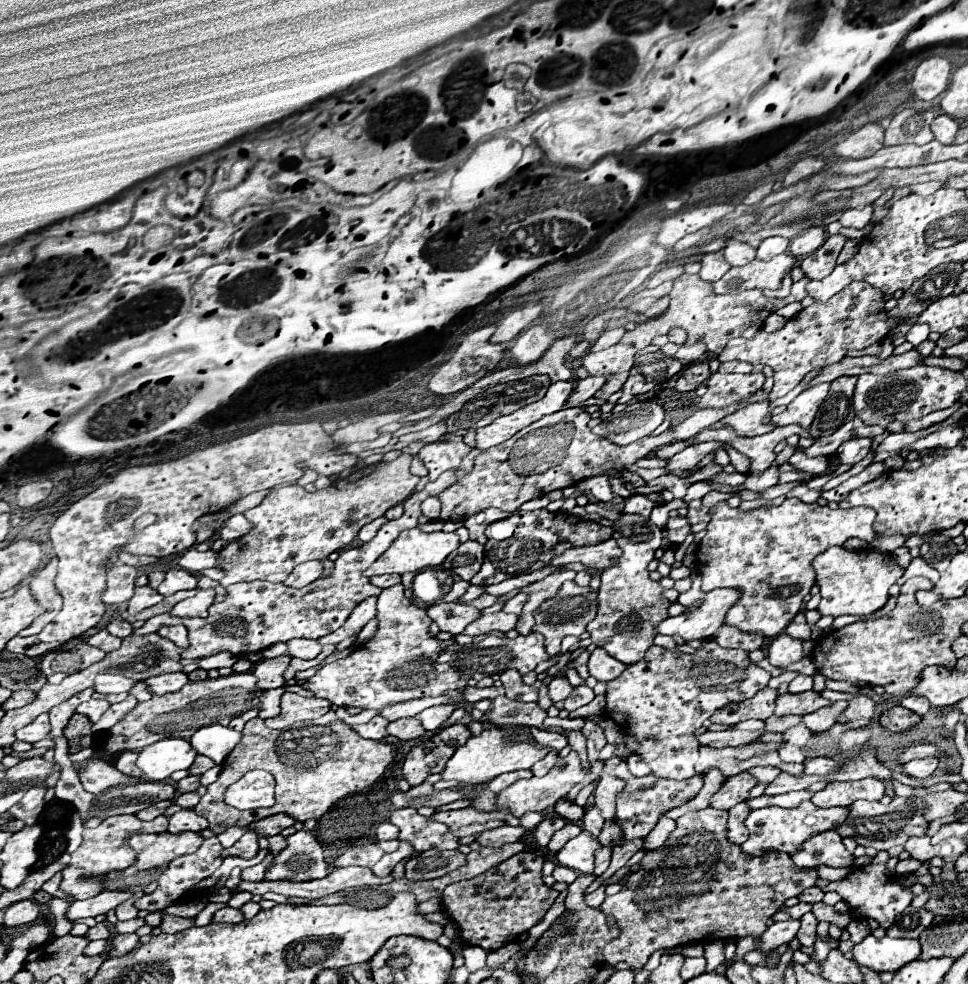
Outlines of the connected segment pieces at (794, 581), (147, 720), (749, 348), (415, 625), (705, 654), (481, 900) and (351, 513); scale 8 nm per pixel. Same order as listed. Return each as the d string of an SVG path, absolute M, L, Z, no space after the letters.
M786 499L778 507L740 511L720 501L710 509L710 523L696 553L702 591L708 593L716 587L738 589L742 595L728 611L724 623L772 639L802 609L802 599L816 579L810 565L812 559L832 545L844 545L850 537L872 541L876 537L872 523L874 511L868 507L830 509L818 503L808 505L800 499Z
M234 673L228 677L206 679L206 681L190 681L180 691L168 695L152 695L152 699L138 703L124 719L120 719L112 729L102 753L94 753L96 757L110 759L114 753L122 753L128 749L142 749L150 743L156 743L166 737L182 737L190 739L200 727L220 723L228 725L232 717L252 709L258 705L258 689L256 677L252 673Z
M864 281L850 283L848 287L844 287L844 291L836 293L826 303L816 301L810 307L804 307L780 331L766 333L764 329L760 329L752 339L730 339L722 349L722 355L718 355L718 361L722 357L722 361L738 359L748 361L752 365L770 365L774 369L774 387L770 393L770 403L774 403L788 391L792 391L810 369L838 363L848 349L864 349L872 343L882 341L896 323L896 319L888 319L888 315L884 313L882 297L884 295L878 293L876 287Z
M402 585L388 587L378 597L376 609L378 629L372 639L354 649L348 657L320 667L308 677L302 687L316 697L330 699L338 707L358 707L382 711L388 705L444 695L444 691L456 691L466 687L470 677L462 675L450 665L434 665L438 653L454 641L438 641L428 633L432 619L424 609L412 605L404 595Z
M710 639L694 653L666 651L662 647L652 645L646 651L644 659L630 665L614 681L606 683L606 715L642 743L636 753L650 765L652 773L658 777L678 779L678 781L692 777L698 759L698 747L700 747L694 731L700 729L702 723L710 719L716 711L720 711L720 707L754 697L770 681L770 673L750 663L746 651L724 649L724 647L710 649L708 645L716 645L716 643Z
M524 851L524 853L514 855L512 859L506 859L498 867L494 867L474 879L448 885L442 895L442 907L444 907L446 917L452 919L452 923L456 923L460 941L464 945L478 945L484 951L496 951L502 945L518 939L530 927L534 927L544 917L544 913L554 905L554 901L558 897L558 891L546 887L542 881L542 863L544 863L544 859L540 855Z
M400 453L400 457L390 461L390 463L382 461L382 463L376 463L376 465L362 467L362 469L354 471L352 475L348 475L344 479L336 479L330 487L314 491L314 493L306 491L300 485L286 485L286 487L272 489L270 495L266 495L266 499L258 507L248 509L244 513L244 517L250 523L254 523L254 527L246 535L230 541L218 553L216 567L224 571L224 579L220 581L220 585L226 589L234 583L254 581L254 579L280 583L280 581L286 581L288 573L296 565L300 565L304 561L312 561L312 559L326 559L330 553L340 551L342 547L346 547L358 535L358 531L366 523L374 521L376 517L382 517L390 507L402 503L404 499L408 499L412 495L420 477L410 473L410 461L412 461L412 455Z

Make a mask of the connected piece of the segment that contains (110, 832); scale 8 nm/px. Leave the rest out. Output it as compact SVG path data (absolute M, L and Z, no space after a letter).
M134 815L108 817L98 827L84 829L84 841L82 841L82 845L72 853L70 865L62 871L62 883L60 883L62 891L70 893L74 899L88 899L88 897L100 893L102 887L96 887L96 889L78 889L78 883L84 883L84 881L102 877L108 871L126 869L128 865L132 865L136 853L128 845L130 835L140 833L140 831L166 831L166 829L168 829L168 819L166 817L156 817L152 821L140 821Z

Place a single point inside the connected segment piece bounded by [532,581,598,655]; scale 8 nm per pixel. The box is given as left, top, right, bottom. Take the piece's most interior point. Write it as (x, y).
(573, 607)

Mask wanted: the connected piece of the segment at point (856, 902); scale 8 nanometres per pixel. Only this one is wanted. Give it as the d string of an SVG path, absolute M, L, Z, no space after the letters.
M880 851L866 867L860 867L860 869L852 869L852 873L836 883L830 883L830 881L818 881L816 885L824 891L836 891L842 895L842 899L849 905L850 910L857 919L874 919L880 923L880 927L888 929L896 915L900 915L914 899L914 893L912 893L912 887L910 885L904 885L900 883L898 879L890 879L886 875L886 863L888 863L890 855L886 851Z

